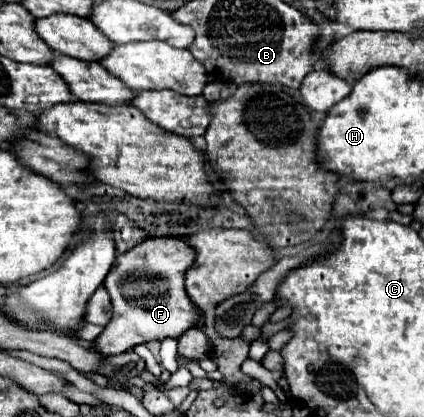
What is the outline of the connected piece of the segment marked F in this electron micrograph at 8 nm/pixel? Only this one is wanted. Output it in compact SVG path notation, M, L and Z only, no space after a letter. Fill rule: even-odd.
M171 236L145 238L129 252L119 254L105 278L105 288L113 300L113 318L93 342L95 348L105 356L115 356L137 344L165 338L177 340L189 328L197 326L201 314L189 296L185 296L185 272L189 270L189 264L193 264L193 248L189 248L185 240ZM151 286L163 288L159 288L159 292L153 290L151 294Z

